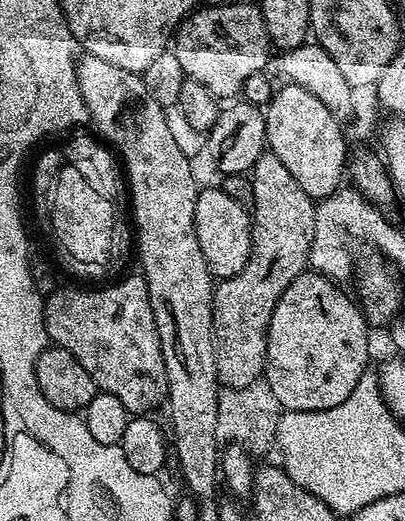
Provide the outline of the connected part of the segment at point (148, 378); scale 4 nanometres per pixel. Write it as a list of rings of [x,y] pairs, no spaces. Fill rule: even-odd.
[[[135,272],[131,278],[126,278],[123,282],[118,282],[115,286],[106,286],[103,290],[62,290],[55,289],[54,293],[45,299],[42,311],[44,312],[44,324],[46,325],[46,338],[49,339],[57,349],[66,350],[72,356],[76,356],[76,360],[80,364],[82,373],[90,377],[91,383],[101,393],[111,394],[120,400],[120,404],[124,404],[127,414],[131,416],[146,416],[154,410],[158,405],[167,401],[166,393],[168,392],[168,380],[166,379],[166,369],[164,368],[164,352],[160,348],[160,336],[156,332],[156,320],[152,316],[152,304],[148,300],[148,284],[145,277],[141,273]]]

